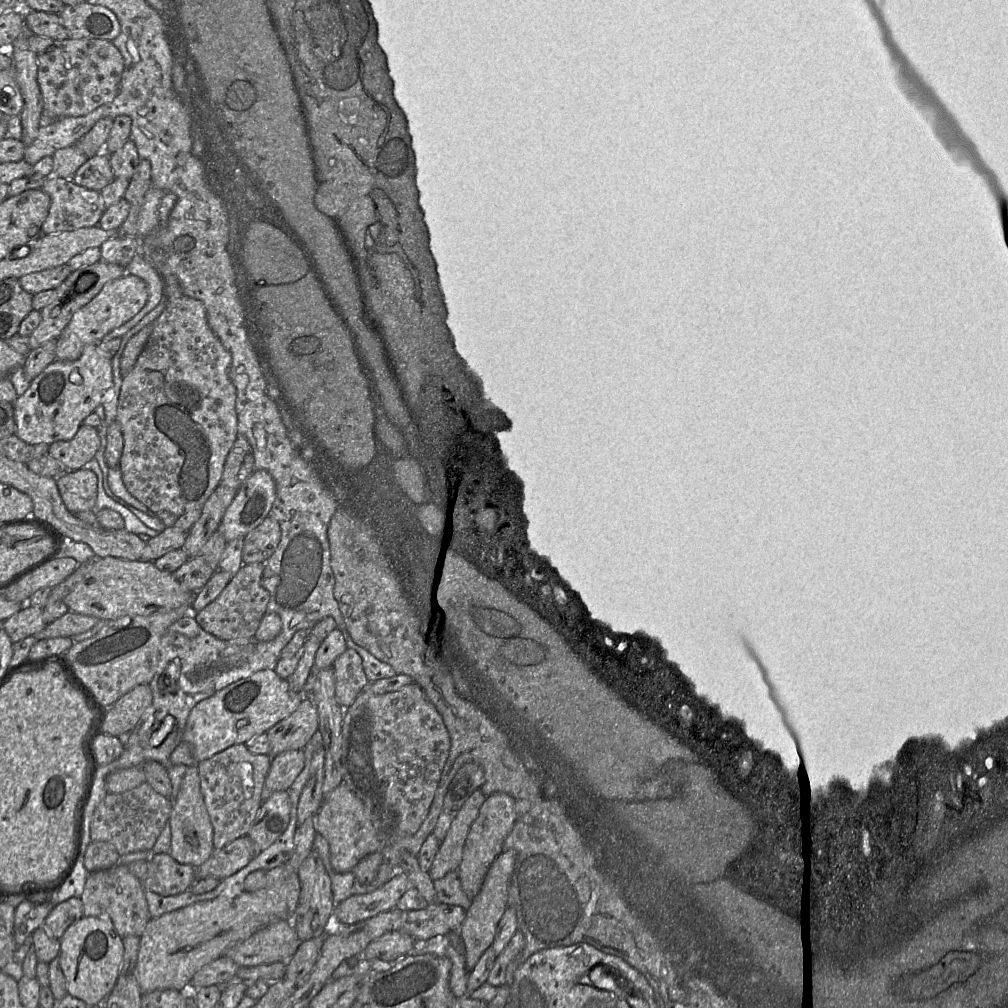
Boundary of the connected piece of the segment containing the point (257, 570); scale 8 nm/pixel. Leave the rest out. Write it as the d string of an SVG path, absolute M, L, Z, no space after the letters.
M255 562L241 566L219 596L197 613L192 613L198 625L210 635L221 640L254 638L260 622L267 612L269 592L262 586L264 563Z

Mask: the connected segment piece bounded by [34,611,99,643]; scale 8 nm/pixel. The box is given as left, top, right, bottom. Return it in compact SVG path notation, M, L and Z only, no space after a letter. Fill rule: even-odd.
M68 611L62 617L53 621L40 632L34 634L35 643L39 640L72 637L90 630L99 619L93 616Z

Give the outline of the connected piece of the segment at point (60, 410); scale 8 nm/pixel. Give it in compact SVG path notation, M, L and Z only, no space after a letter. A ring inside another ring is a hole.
M86 345L79 359L75 361L55 360L30 382L27 391L13 403L16 435L28 444L47 444L71 440L83 420L103 402L104 395L113 387L111 360L100 354L98 345Z

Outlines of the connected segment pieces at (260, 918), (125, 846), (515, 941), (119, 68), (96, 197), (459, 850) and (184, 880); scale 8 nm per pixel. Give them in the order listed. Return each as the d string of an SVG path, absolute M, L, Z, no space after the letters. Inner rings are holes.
M288 865L266 871L267 885L257 891L243 890L235 896L218 897L152 918L140 937L140 947L134 977L142 994L165 989L190 991L194 974L216 960L231 947L246 940L259 929L277 921L290 920L295 915L301 883Z
M154 760L142 767L146 782L123 793L108 793L98 804L91 821L91 840L110 843L120 856L151 850L172 811L172 785L166 767Z
M517 929L503 951L495 958L486 982L492 986L507 986L513 981L513 975L520 963L520 954L525 946L525 937Z
M100 39L54 41L46 51L37 55L37 66L45 115L55 120L84 116L113 102L119 93L124 71L121 53L112 42Z
M55 175L45 179L42 189L50 197L49 212L41 228L43 234L55 234L84 227L99 226L99 221L105 211L103 199L99 192L77 185L72 179Z
M481 789L475 790L457 813L444 840L440 842L428 872L433 881L442 878L448 872L458 870L468 833L485 798Z
M162 853L155 854L149 861L142 884L145 890L161 896L174 896L189 890L196 878L195 867L177 862L169 853Z

